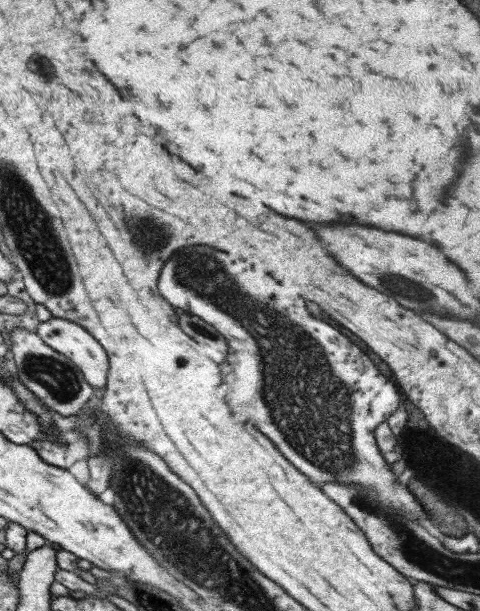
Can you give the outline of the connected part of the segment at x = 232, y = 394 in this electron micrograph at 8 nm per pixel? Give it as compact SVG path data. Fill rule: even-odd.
M188 246L176 250L160 270L158 292L170 306L204 320L222 334L228 346L228 356L218 368L226 390L226 404L236 414L244 416L248 424L256 426L256 430L260 430L276 450L280 450L280 454L302 472L304 478L314 486L342 484L362 488L362 494L368 494L368 498L382 508L388 506L388 510L420 522L424 508L420 508L412 492L386 468L388 464L382 460L382 452L374 440L376 426L386 422L392 412L398 410L400 388L392 378L382 376L358 346L332 326L312 318L306 312L302 298L300 308L292 308L292 300L282 298L282 286L272 280L272 276L264 274L264 270L254 270L248 262L234 260L210 246ZM318 340L328 342L328 360L324 358L324 346L320 348Z

